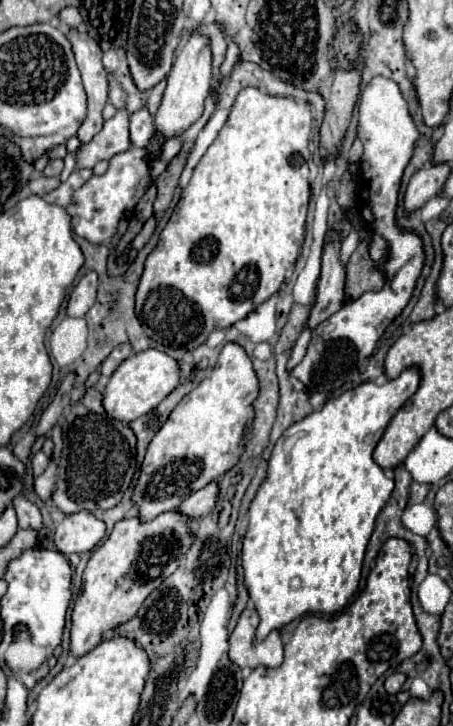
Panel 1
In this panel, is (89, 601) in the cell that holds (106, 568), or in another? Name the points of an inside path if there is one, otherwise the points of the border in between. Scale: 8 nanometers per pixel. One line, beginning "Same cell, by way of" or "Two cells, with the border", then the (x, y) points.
Same cell, by way of (108, 577)

